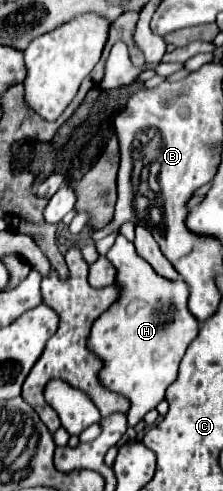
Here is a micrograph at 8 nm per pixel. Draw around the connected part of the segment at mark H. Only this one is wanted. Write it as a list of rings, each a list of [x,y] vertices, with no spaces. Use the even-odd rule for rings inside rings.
[[[121,233],[109,249],[107,259],[117,269],[115,287],[119,289],[119,297],[93,321],[87,347],[103,363],[99,383],[129,399],[131,409],[127,413],[127,423],[135,427],[147,411],[155,409],[165,399],[165,391],[177,379],[179,363],[189,343],[199,333],[199,323],[191,317],[187,307],[187,283],[183,279],[167,281],[159,277],[159,273],[139,257],[135,245]]]

